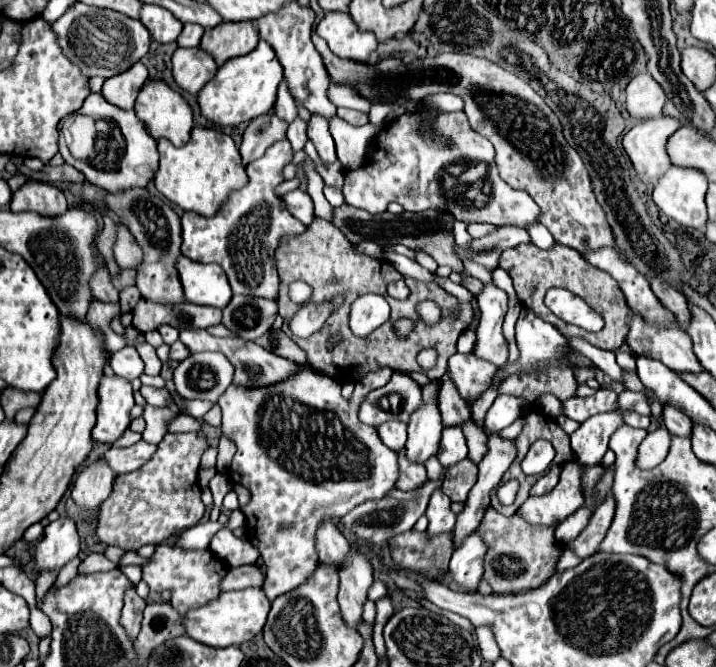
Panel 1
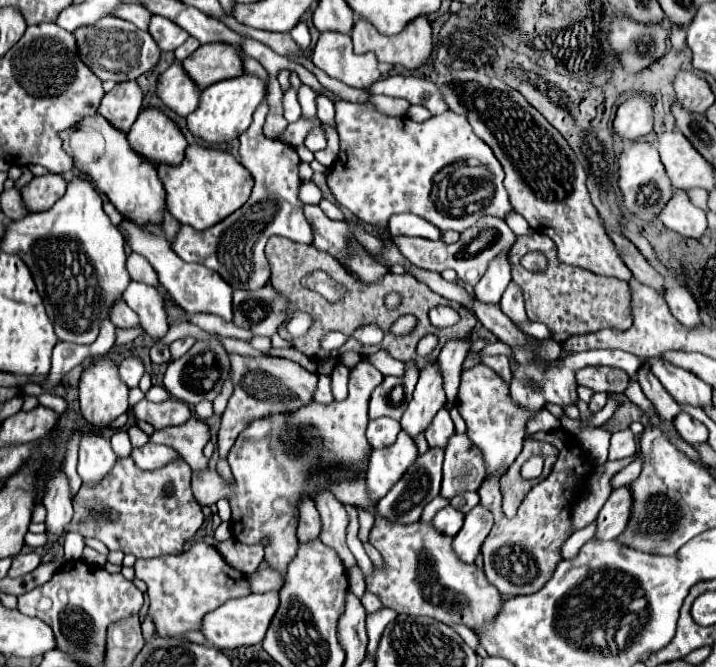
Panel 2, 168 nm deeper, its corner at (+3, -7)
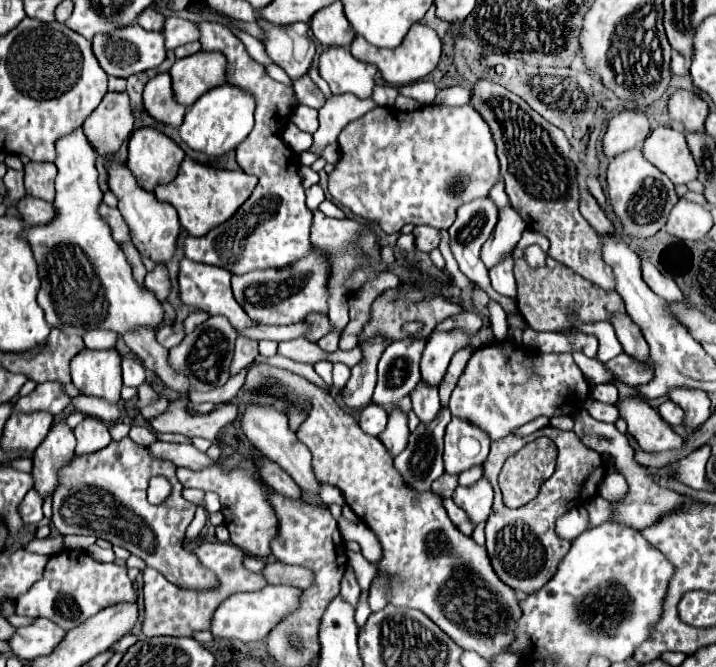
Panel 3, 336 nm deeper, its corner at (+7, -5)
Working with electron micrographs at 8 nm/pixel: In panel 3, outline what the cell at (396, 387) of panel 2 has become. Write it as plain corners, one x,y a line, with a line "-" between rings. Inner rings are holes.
402,338
400,342
392,342
384,350
384,354
378,362
378,382
376,382
372,402
380,404
380,406
396,406
400,398
408,396
414,390
414,386
420,380
420,358
422,358
424,346
426,346
426,340

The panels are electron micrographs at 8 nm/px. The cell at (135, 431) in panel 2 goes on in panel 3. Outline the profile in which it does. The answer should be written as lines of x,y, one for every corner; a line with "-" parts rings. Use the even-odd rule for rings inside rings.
132,426
130,438
140,446
150,446
152,442
156,442
156,434
146,426

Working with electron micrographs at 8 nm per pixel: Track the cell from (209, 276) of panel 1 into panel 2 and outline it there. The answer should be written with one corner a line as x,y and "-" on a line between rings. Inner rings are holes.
122,220
122,224
118,226
122,232
130,234
130,246
134,252
140,252
156,270
160,284
170,292
170,296
176,300
176,304
186,310
188,314
196,314
196,312
210,312
216,314
220,318
224,318
226,322
232,320
232,288
228,284
224,284
222,276
204,268
202,264
188,264
182,258
178,258
174,254
174,250
170,248
170,242
166,240
166,236
158,236
158,234
148,234
146,230
138,228
134,222
130,220

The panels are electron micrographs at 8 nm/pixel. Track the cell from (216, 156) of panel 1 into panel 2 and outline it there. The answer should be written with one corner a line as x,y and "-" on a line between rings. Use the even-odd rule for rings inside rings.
192,144
186,148
186,158
178,166
160,164
158,176
166,190
166,210
180,222
196,230
206,230
234,210
238,210
250,196
254,180
238,160
224,150

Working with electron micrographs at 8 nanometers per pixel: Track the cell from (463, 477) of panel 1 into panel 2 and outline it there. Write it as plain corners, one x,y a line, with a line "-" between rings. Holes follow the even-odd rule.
454,434
444,456
440,496
452,500
460,492
476,492
484,480
484,474
486,468
480,450
470,442
466,434

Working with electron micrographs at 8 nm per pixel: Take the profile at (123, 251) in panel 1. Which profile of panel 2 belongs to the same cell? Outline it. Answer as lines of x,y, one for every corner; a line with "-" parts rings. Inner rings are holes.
132,252
126,260
126,270
130,274
132,280
136,282
144,282
144,284
150,284
150,286
156,286
158,284
158,276
154,272
154,268
148,264
148,260
144,260
140,254

